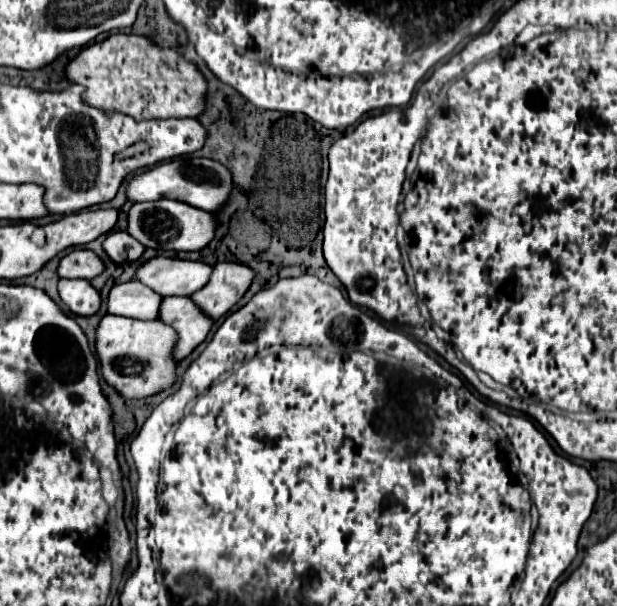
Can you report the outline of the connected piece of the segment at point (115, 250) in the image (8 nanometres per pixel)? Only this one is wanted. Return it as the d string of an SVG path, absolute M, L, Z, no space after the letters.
M114 231L110 235L106 235L104 239L104 251L108 253L108 257L116 263L124 263L124 261L136 261L142 257L142 253L146 251L146 247L136 241L130 233L126 231Z

